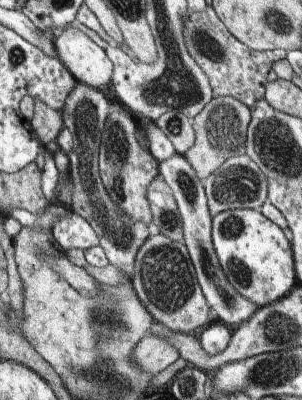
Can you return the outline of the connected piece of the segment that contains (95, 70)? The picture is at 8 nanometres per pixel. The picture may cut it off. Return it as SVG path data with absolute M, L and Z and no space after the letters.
M73 27L65 28L53 42L57 57L76 82L97 89L112 81L114 66L111 60L105 50L83 32Z

